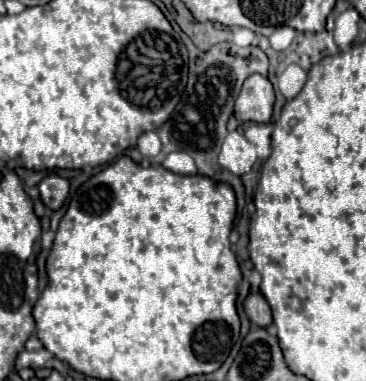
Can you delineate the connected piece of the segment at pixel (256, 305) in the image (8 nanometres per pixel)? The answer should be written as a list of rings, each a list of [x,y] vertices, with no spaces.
[[[251,292],[243,302],[243,310],[249,316],[251,324],[263,326],[263,328],[271,324],[271,308],[261,292]]]

